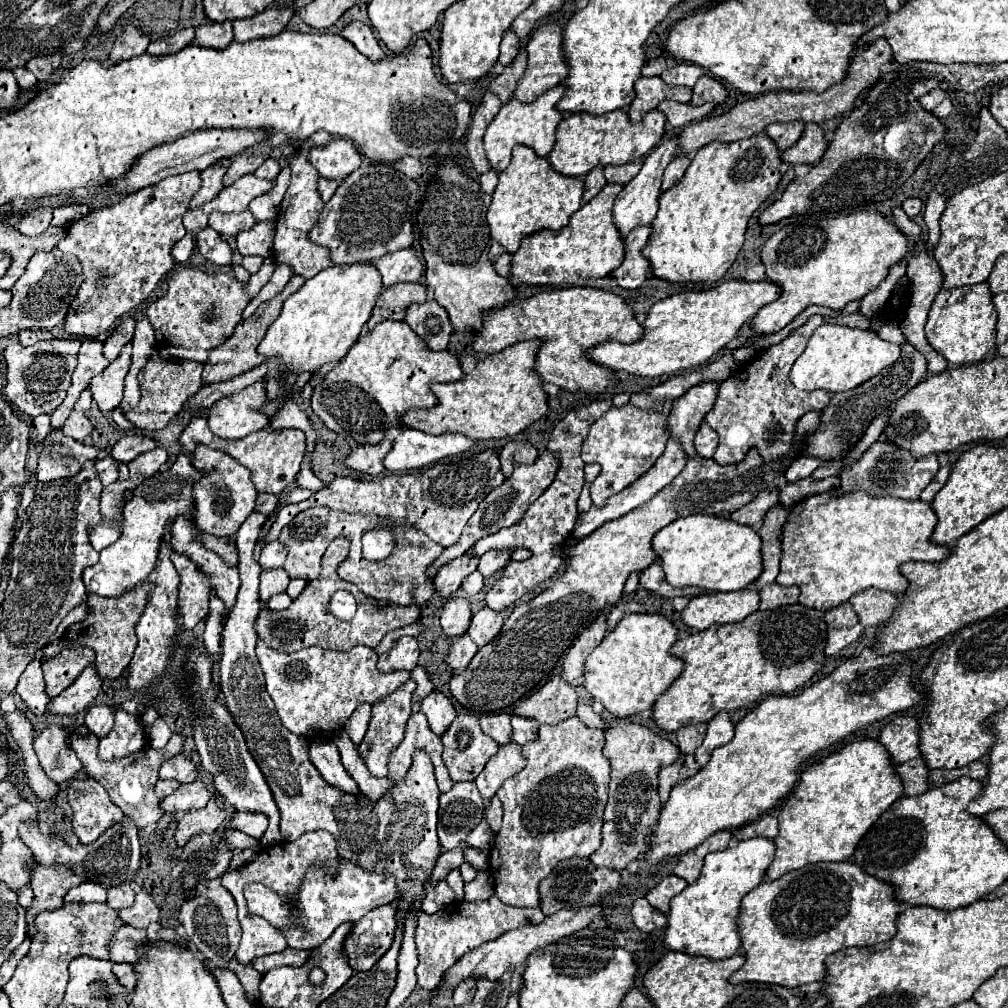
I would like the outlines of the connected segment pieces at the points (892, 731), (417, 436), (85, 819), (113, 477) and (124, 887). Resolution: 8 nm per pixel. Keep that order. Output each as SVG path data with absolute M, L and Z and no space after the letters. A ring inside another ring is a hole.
M896 716L890 720L882 734L880 742L888 748L896 764L908 762L916 756L920 756L920 718L918 716Z
M404 428L394 440L394 448L384 458L384 466L390 472L422 470L448 456L470 452L472 448L476 448L476 444L476 440L456 432L434 436L422 430Z
M94 778L72 780L68 802L74 810L72 828L84 844L98 840L112 824L124 820L124 812L112 804L108 792Z
M106 456L106 458L98 460L98 462L96 462L96 468L98 468L98 472L100 472L100 478L102 478L102 484L104 484L104 486L108 486L108 484L112 484L112 482L118 480L120 462L114 460L112 456Z
M120 884L116 888L108 890L108 900L106 904L114 910L122 910L122 908L130 908L134 904L134 888L130 884Z

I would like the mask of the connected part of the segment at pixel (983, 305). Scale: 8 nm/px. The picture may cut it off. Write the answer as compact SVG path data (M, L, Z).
M986 282L940 290L930 306L926 322L926 338L932 348L950 364L980 362L996 348L996 310Z

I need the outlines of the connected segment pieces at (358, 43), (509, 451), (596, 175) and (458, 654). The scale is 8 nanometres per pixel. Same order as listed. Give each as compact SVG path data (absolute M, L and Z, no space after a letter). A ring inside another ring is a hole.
M350 22L346 28L342 28L340 32L346 40L350 40L364 56L368 56L370 60L380 60L384 58L384 50L378 44L378 40L374 38L374 32L370 26L366 26L364 22Z
M508 442L500 450L500 464L502 464L502 472L506 478L512 476L514 464L532 464L536 462L536 458L538 458L538 452L528 442Z
M596 166L594 170L590 170L590 174L586 176L586 182L584 182L584 194L582 194L582 200L588 202L592 200L606 184L606 178L604 178L604 166Z
M464 634L464 636L460 636L460 638L454 640L452 652L450 652L450 656L446 658L446 662L448 662L456 672L462 672L462 670L466 670L466 666L470 664L470 660L476 656L476 652L478 652L478 646Z

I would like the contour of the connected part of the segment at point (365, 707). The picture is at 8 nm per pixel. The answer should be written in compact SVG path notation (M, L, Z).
M360 704L354 714L344 724L344 729L355 744L359 744L365 736L372 714L370 704Z

